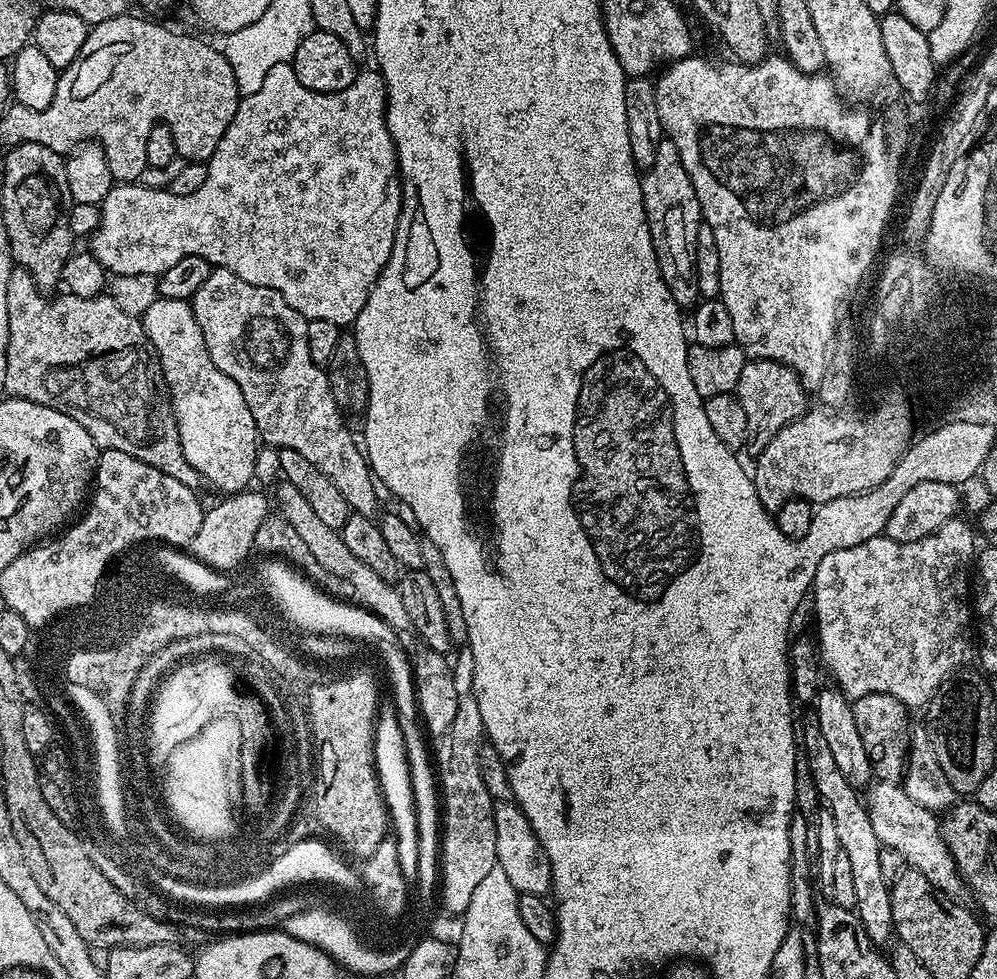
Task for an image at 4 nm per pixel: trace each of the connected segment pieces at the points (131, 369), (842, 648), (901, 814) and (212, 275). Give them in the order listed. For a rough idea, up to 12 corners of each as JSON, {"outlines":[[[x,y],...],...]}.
{"outlines":[[[6,285],[7,395],[192,484],[141,319]],[[961,518],[822,558],[818,656],[923,709],[968,648]],[[899,783],[866,804],[889,849],[953,898],[966,888],[937,813]],[[218,267],[190,303],[259,439],[350,506],[377,485],[308,321]]]}

